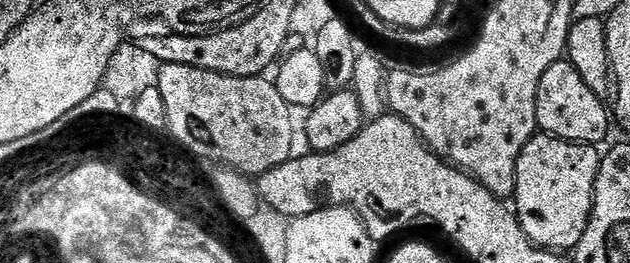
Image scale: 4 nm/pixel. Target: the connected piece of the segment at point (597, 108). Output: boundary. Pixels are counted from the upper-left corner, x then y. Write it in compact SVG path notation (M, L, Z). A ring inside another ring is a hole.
M557 61L544 71L544 79L540 79L540 87L536 91L536 119L539 130L545 136L559 137L577 145L597 146L598 141L604 140L610 133L609 116L607 102L601 101L596 91L591 91L588 83L580 79L570 61Z

